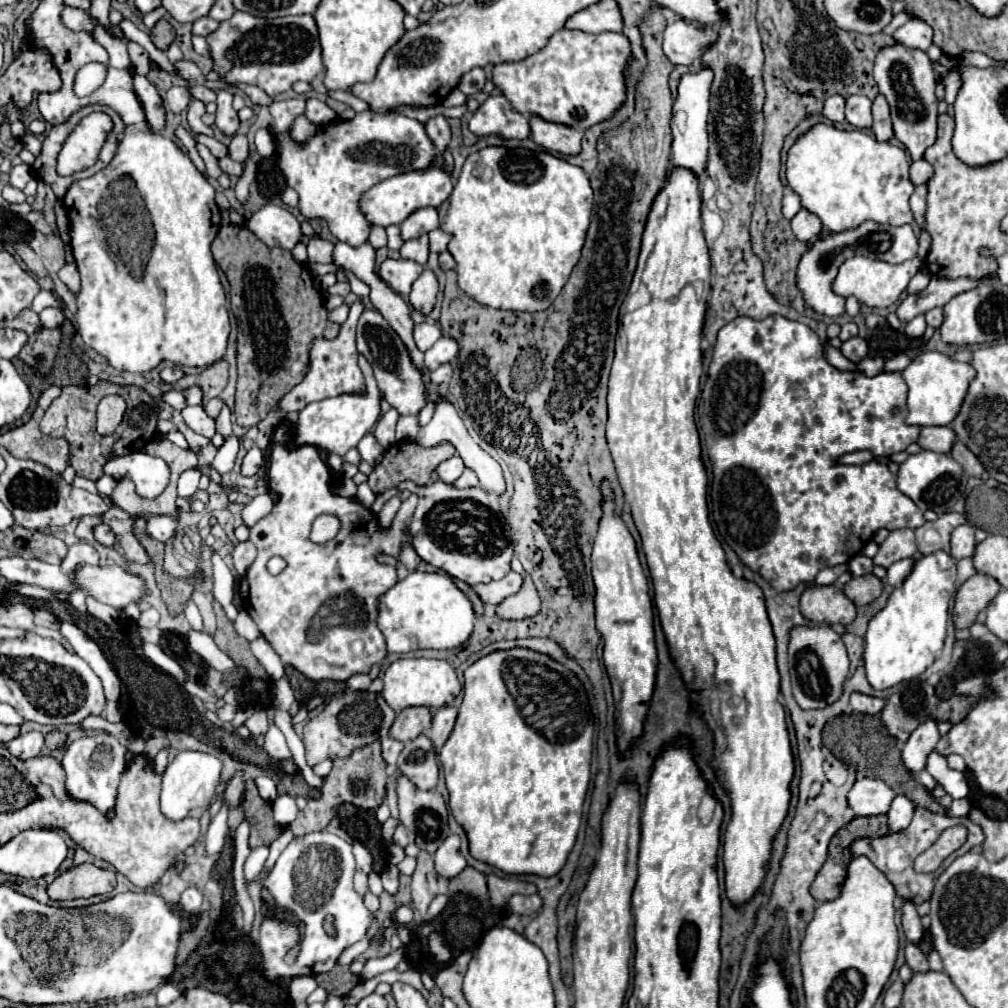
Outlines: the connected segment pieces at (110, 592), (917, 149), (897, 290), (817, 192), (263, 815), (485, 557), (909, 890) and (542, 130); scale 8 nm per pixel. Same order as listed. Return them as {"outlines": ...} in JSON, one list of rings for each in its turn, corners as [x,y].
{"outlines":[[[[83,566],[73,580],[85,588],[89,596],[117,610],[123,610],[127,604],[139,602],[143,596],[147,596],[145,580],[121,566]]],[[[895,42],[893,46],[885,46],[877,52],[873,76],[879,92],[889,102],[895,138],[905,144],[911,160],[919,160],[923,152],[937,140],[937,98],[933,62],[923,50],[907,48]]],[[[855,256],[839,268],[833,290],[841,296],[857,296],[863,304],[867,304],[871,308],[887,308],[899,300],[899,296],[905,292],[905,288],[909,284],[909,280],[919,272],[921,264],[923,262],[919,258],[905,260],[901,264],[889,264],[889,262],[881,262],[881,260],[867,260],[863,256]]],[[[819,122],[809,128],[807,134],[801,134],[787,152],[785,162],[787,184],[799,194],[805,210],[817,214],[823,226],[831,232],[843,232],[843,228],[855,228],[863,220],[875,220],[881,224],[903,226],[913,222],[913,212],[909,208],[909,196],[915,186],[909,180],[909,158],[905,150],[889,144],[877,142],[873,136],[867,136],[861,130],[837,130],[831,124]]],[[[245,792],[243,810],[245,810],[245,818],[251,824],[251,836],[249,836],[251,848],[271,846],[271,842],[281,836],[283,830],[273,820],[271,804],[265,802],[257,792]]],[[[445,482],[415,486],[413,492],[419,496],[419,506],[411,520],[411,534],[419,558],[469,586],[501,580],[511,570],[511,534],[493,494],[479,486],[459,490]]],[[[915,808],[915,816],[913,816],[913,822],[909,824],[909,828],[905,828],[901,832],[895,832],[895,834],[887,834],[883,838],[875,838],[875,840],[869,840],[869,838],[857,840],[857,842],[851,844],[851,852],[853,852],[853,856],[865,854],[889,878],[889,882],[895,886],[895,890],[897,890],[897,894],[901,898],[909,898],[911,902],[921,904],[921,902],[925,902],[925,900],[931,898],[933,882],[935,882],[937,874],[935,872],[931,872],[931,874],[917,874],[913,870],[913,860],[923,850],[927,850],[941,836],[941,832],[945,828],[955,826],[955,824],[965,824],[967,830],[969,830],[969,836],[967,836],[967,842],[961,848],[961,854],[969,852],[973,846],[983,844],[983,832],[981,832],[981,828],[977,824],[973,824],[967,816],[955,818],[951,814],[937,814],[937,812],[931,812],[931,810],[925,810],[925,808]]],[[[535,114],[529,116],[529,124],[531,124],[531,138],[549,152],[559,152],[559,154],[579,152],[583,138],[581,130],[557,122],[547,122]]]]}

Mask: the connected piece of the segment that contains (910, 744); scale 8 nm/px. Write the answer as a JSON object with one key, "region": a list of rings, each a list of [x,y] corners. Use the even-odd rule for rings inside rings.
{"region":[[[927,720],[927,724],[921,724],[905,742],[901,758],[909,772],[917,774],[927,766],[927,756],[935,750],[935,744],[939,742],[937,724],[933,720]]]}

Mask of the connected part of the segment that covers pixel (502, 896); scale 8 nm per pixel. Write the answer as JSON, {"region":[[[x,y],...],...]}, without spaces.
{"region":[[[495,874],[487,876],[487,886],[489,886],[489,900],[493,906],[507,906],[509,898],[515,894],[535,894],[537,892],[535,884],[531,882],[499,878]]]}

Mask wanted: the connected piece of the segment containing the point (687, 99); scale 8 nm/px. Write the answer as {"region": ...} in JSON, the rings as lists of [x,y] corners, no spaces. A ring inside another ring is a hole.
{"region":[[[699,68],[687,72],[679,82],[679,94],[673,108],[673,144],[671,144],[671,164],[691,168],[697,176],[705,174],[707,166],[707,116],[709,116],[709,88],[711,88],[711,70]]]}

